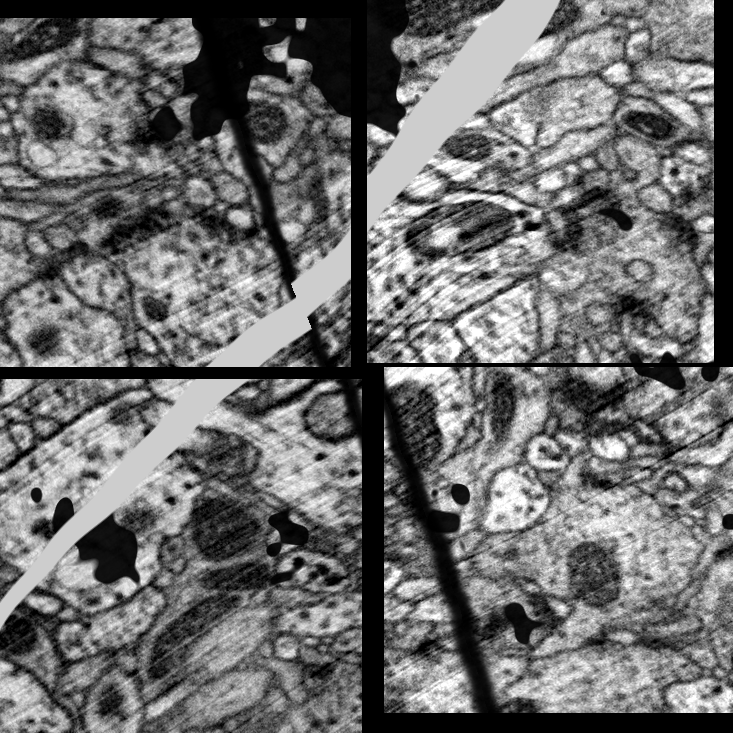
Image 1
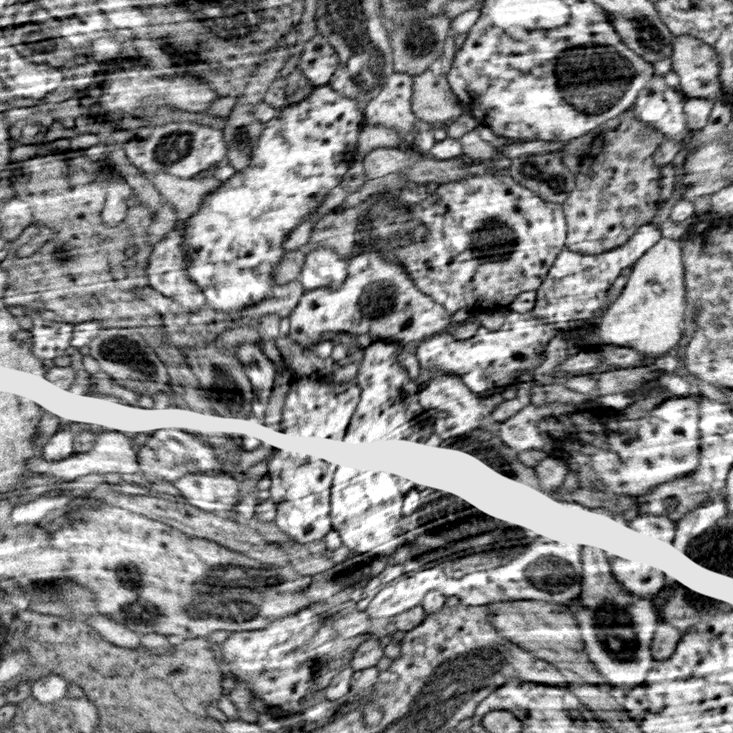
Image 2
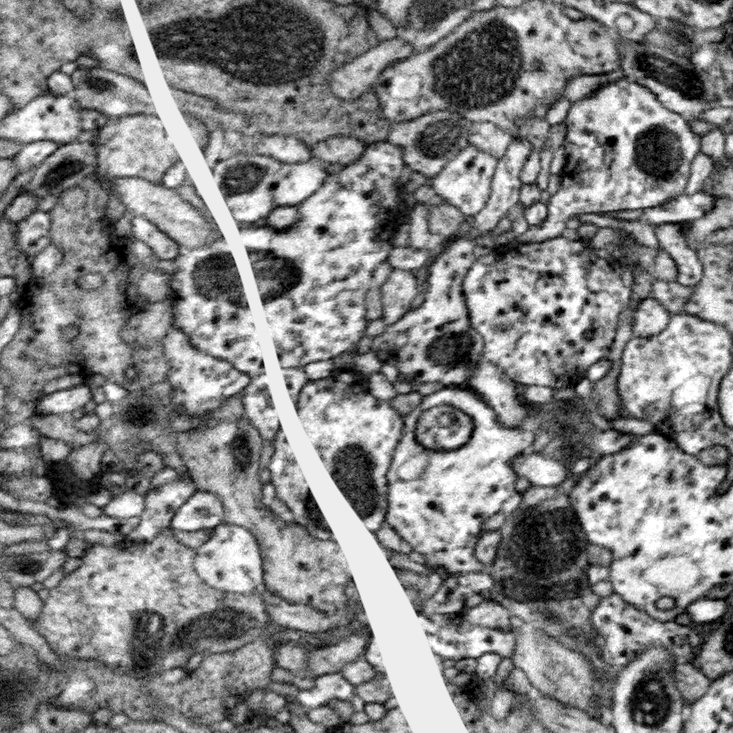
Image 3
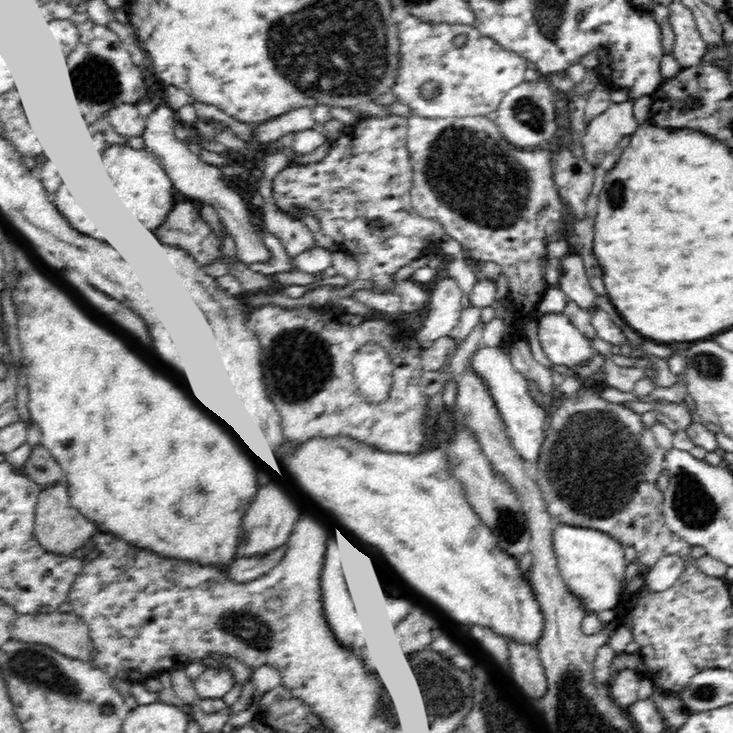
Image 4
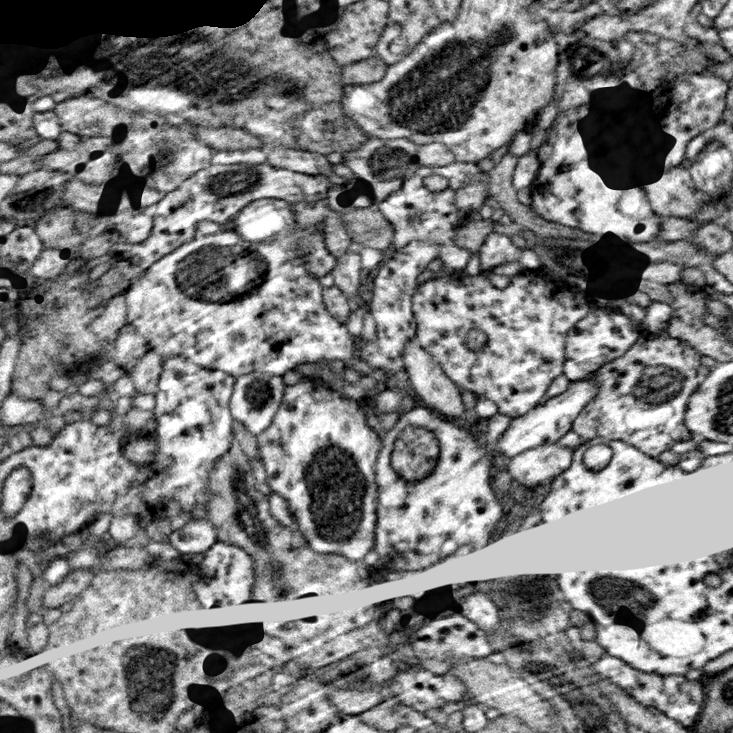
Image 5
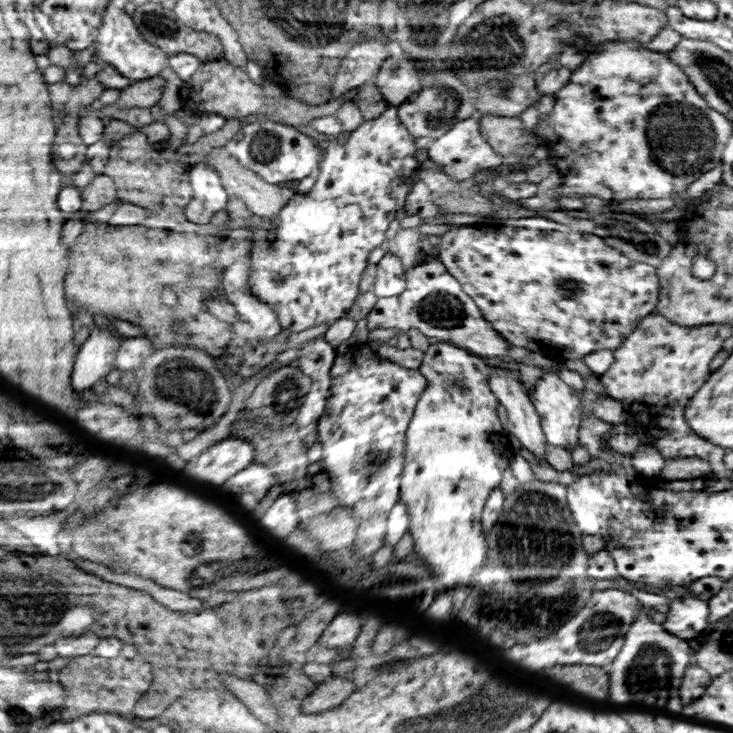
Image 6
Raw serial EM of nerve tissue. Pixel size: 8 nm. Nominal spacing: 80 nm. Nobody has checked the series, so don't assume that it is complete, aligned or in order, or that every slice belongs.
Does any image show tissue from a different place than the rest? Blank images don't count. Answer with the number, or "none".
4

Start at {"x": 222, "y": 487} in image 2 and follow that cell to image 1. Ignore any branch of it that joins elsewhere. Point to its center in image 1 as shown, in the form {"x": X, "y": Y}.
{"x": 542, "y": 453}

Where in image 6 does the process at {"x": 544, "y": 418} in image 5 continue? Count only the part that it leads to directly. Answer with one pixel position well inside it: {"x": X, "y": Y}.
{"x": 459, "y": 442}

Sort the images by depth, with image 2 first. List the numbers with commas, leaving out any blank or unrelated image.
2, 6, 3, 1, 5

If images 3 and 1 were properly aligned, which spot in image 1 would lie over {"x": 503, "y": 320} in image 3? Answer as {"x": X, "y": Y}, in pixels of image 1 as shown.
{"x": 241, "y": 304}

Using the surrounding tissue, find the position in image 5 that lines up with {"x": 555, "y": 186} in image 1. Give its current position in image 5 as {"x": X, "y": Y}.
{"x": 138, "y": 241}

